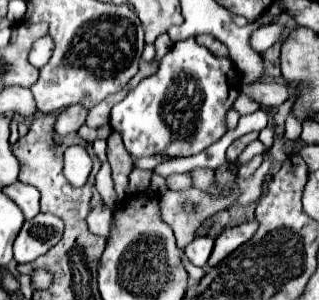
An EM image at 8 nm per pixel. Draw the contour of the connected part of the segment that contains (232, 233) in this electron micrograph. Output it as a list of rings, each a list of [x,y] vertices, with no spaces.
[[[248,221],[248,223],[242,223],[238,227],[230,227],[226,229],[218,239],[216,239],[216,245],[214,245],[214,251],[210,255],[210,261],[208,265],[214,267],[218,265],[224,257],[228,257],[234,249],[238,249],[242,243],[250,241],[254,237],[258,229],[258,221]]]

